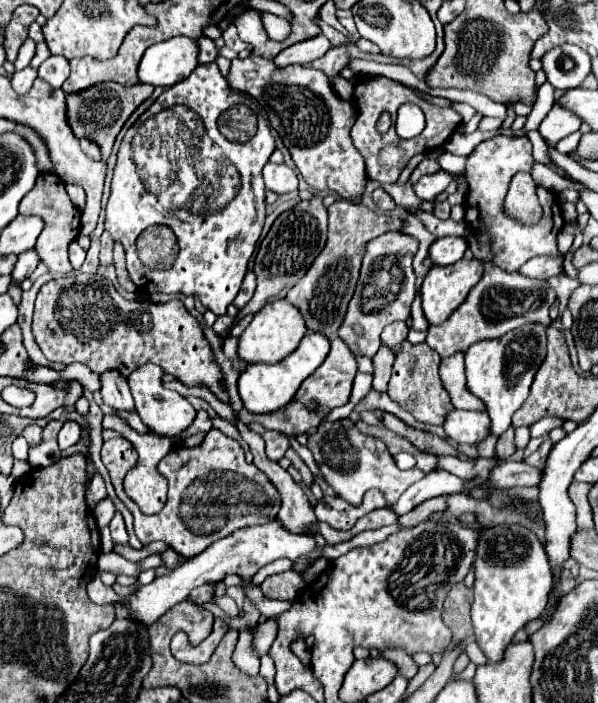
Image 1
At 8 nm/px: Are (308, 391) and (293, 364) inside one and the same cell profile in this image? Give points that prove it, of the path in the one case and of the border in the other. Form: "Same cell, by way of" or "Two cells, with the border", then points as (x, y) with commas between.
Two cells, with the border (274, 411), (289, 404), (289, 401), (293, 399), (295, 393), (299, 390), (301, 383), (311, 373), (314, 373), (317, 367), (323, 364), (330, 348)

